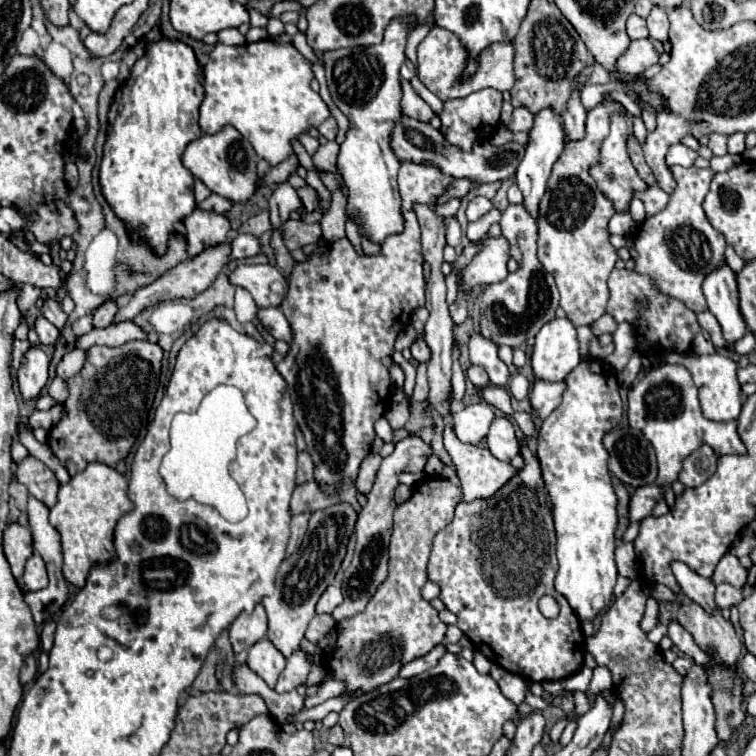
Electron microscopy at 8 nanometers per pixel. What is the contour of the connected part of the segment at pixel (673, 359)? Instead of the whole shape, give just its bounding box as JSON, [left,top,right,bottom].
[666,354,742,422]

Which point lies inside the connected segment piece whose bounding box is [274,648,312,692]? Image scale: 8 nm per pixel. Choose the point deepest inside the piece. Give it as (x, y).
(298, 665)

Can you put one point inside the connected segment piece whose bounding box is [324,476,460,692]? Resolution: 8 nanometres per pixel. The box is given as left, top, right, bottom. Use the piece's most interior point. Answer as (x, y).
(365, 657)

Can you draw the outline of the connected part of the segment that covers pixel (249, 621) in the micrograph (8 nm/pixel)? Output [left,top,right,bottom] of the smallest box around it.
[230,604,266,654]

